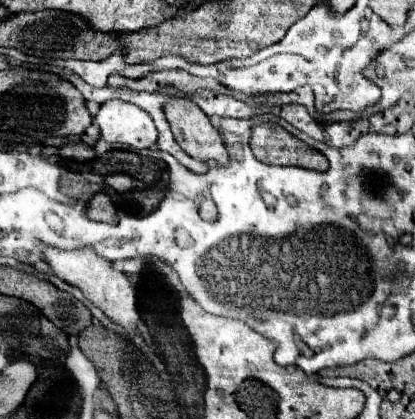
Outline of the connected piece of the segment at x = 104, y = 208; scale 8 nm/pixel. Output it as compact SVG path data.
M96 193L90 203L88 203L88 209L86 209L86 215L92 219L92 221L100 221L100 223L110 223L110 225L116 225L118 223L118 217L116 217L116 209L110 201L110 197L106 193Z

